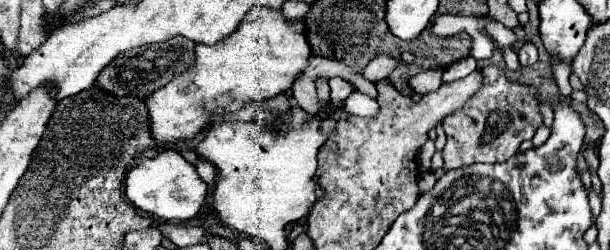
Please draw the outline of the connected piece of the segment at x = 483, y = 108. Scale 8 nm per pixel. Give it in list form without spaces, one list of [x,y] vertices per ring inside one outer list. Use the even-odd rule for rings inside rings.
[[[486,65],[480,73],[482,87],[464,103],[460,111],[454,111],[442,121],[446,133],[446,145],[442,149],[446,169],[472,163],[502,163],[520,149],[522,141],[532,139],[534,131],[542,125],[536,87],[508,81],[504,71],[496,65]]]

